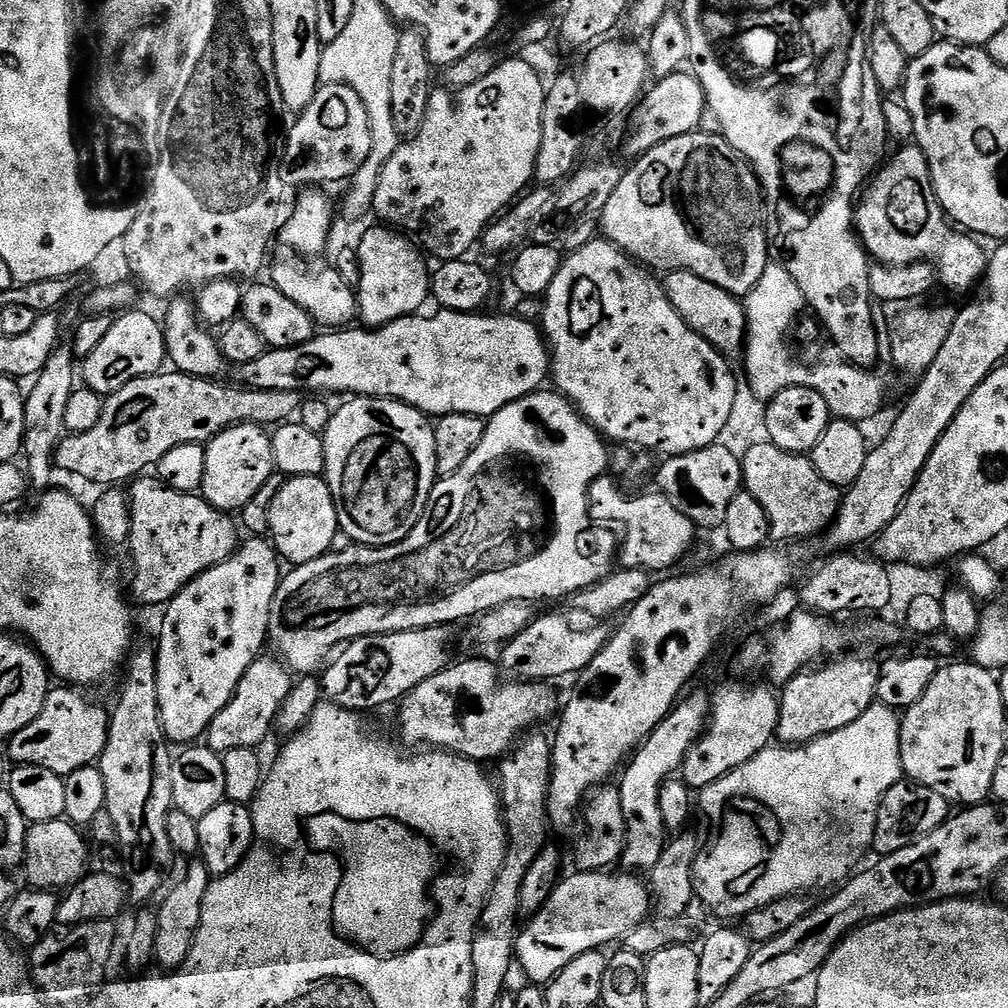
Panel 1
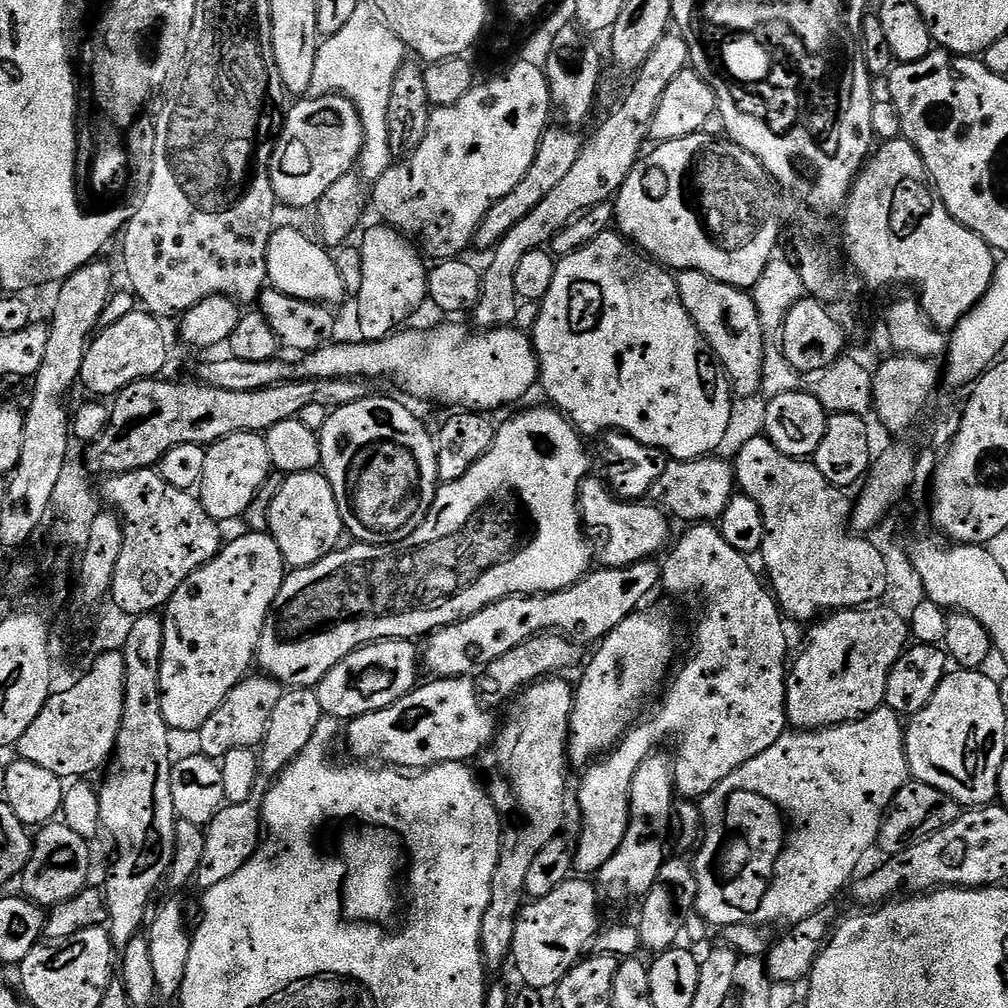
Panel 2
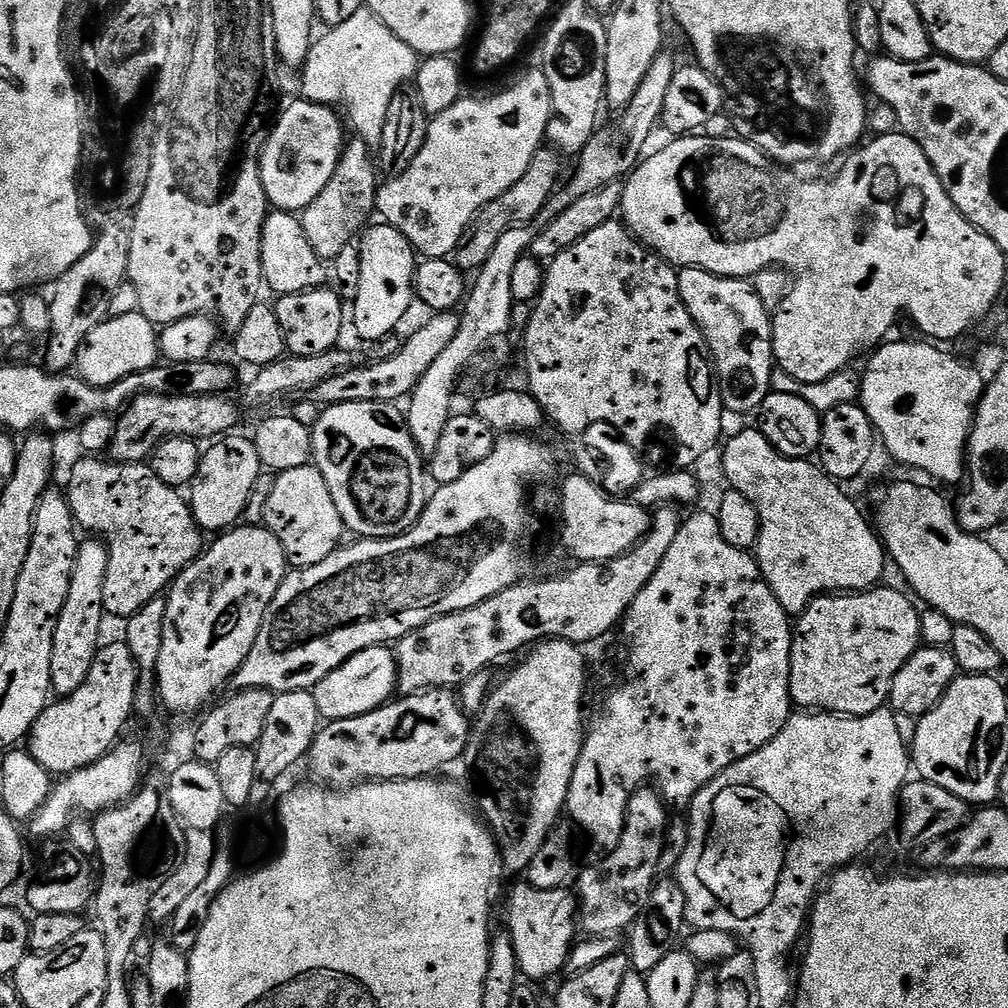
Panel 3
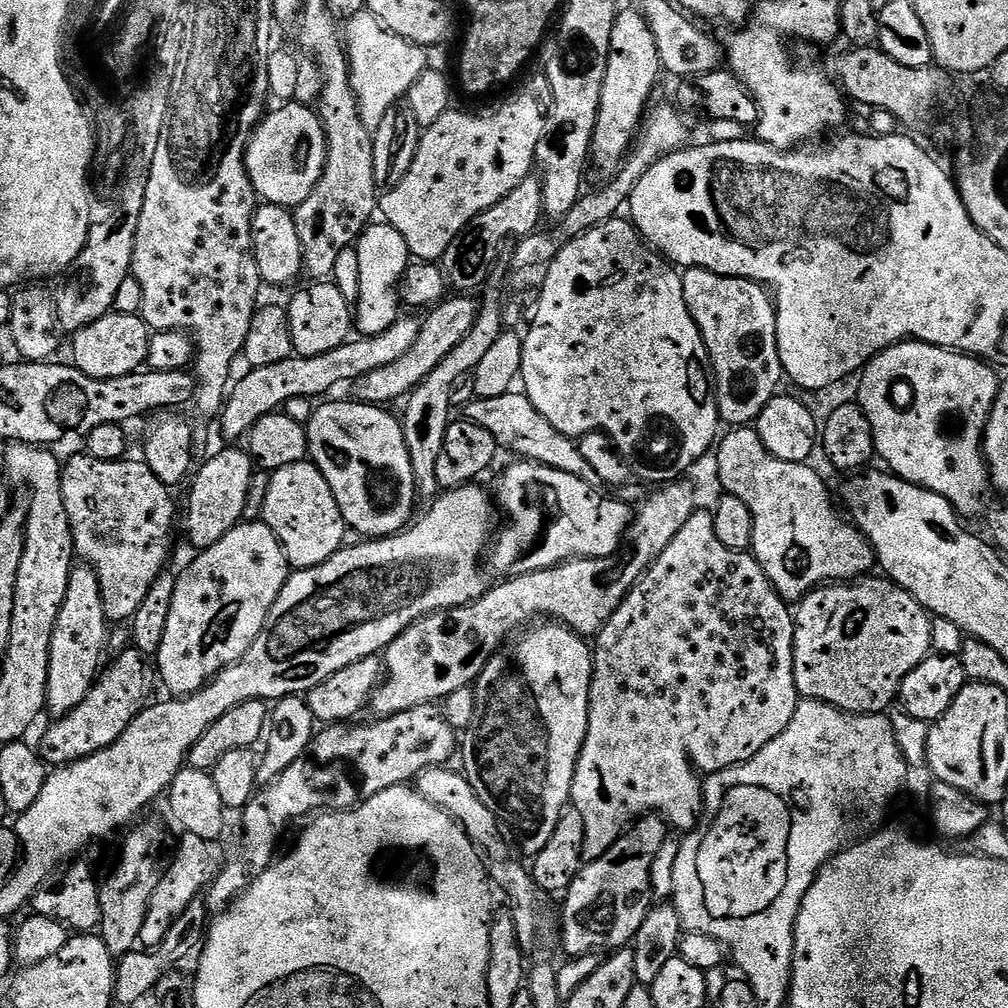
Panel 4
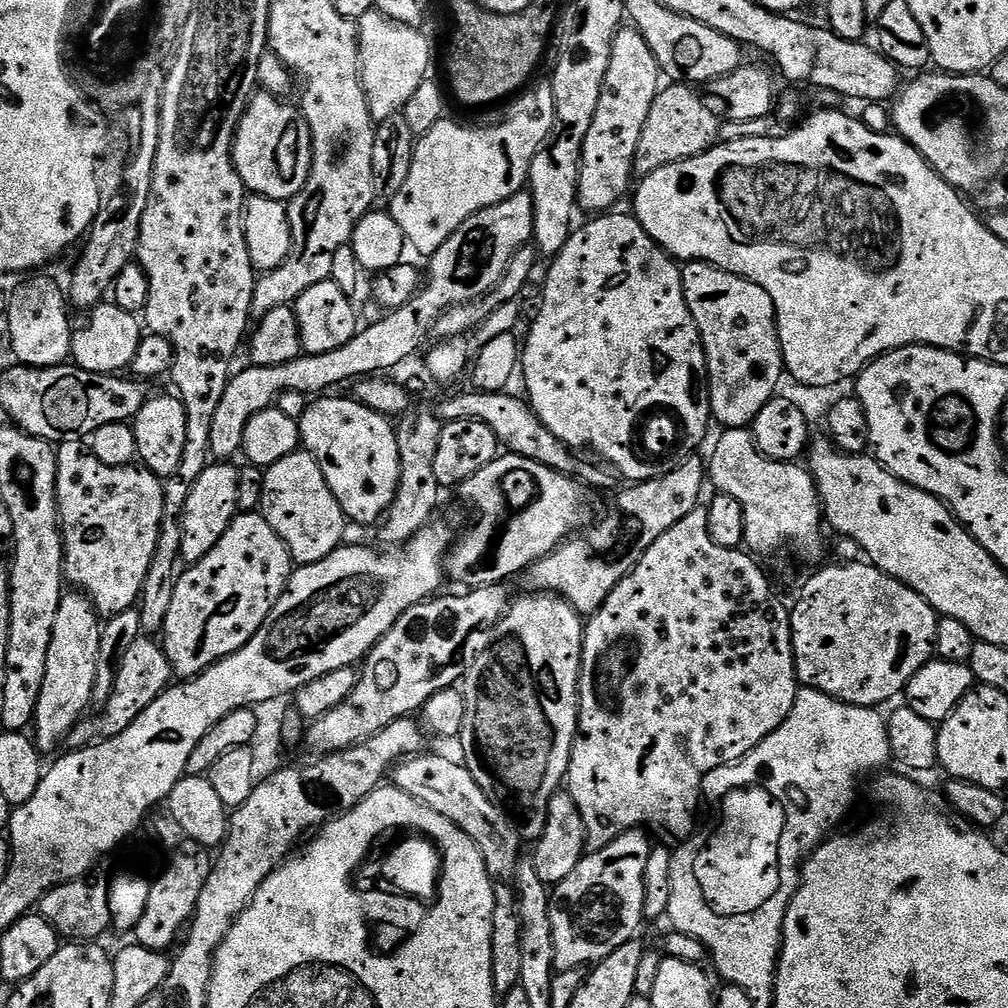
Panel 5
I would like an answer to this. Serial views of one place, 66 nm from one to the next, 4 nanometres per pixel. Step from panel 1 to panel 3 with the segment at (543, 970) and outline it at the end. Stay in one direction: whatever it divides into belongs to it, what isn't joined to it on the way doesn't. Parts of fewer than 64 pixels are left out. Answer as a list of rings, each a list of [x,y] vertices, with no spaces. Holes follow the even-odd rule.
[[[527,882],[512,888],[506,931],[512,936],[514,954],[518,954],[520,974],[525,981],[548,980],[555,972],[563,973],[568,955],[578,940],[578,896],[575,891],[568,891],[567,887],[538,890]]]

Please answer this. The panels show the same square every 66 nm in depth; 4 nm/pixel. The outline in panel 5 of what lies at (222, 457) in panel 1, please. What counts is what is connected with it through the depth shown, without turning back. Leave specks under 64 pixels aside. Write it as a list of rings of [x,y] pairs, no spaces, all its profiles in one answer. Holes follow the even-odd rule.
[[[228,462],[209,463],[208,469],[194,482],[190,498],[186,498],[184,511],[184,533],[180,555],[185,565],[191,566],[206,558],[214,546],[226,534],[226,530],[238,515],[238,498],[240,497],[240,473]]]

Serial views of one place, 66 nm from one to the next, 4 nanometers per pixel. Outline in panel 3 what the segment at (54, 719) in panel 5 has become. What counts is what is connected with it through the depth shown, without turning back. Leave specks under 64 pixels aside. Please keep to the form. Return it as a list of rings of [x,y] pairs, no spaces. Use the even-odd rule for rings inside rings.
[[[91,539],[80,540],[74,570],[70,574],[70,594],[66,594],[62,614],[54,630],[50,678],[52,679],[52,692],[60,698],[74,694],[74,690],[78,690],[82,682],[86,682],[86,674],[90,674],[90,666],[94,662],[96,653],[102,647],[100,627],[103,626],[104,620],[106,621],[104,591],[108,569],[108,545],[99,539]]]

